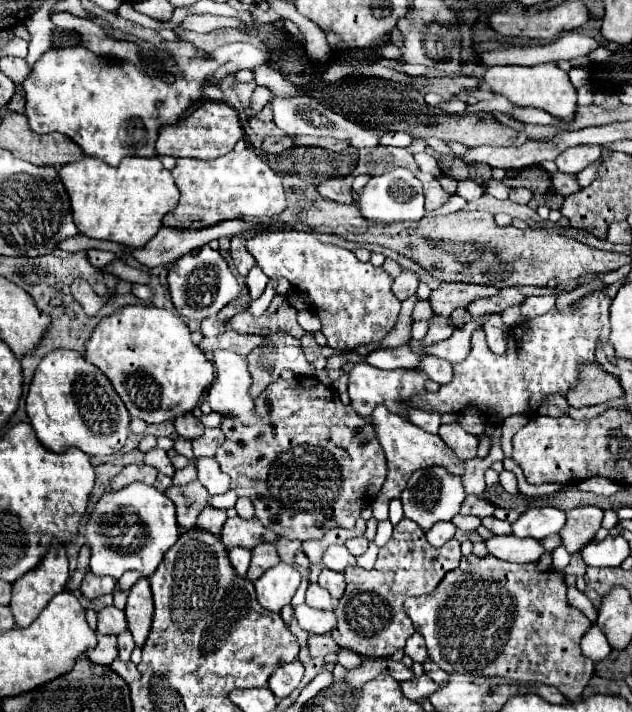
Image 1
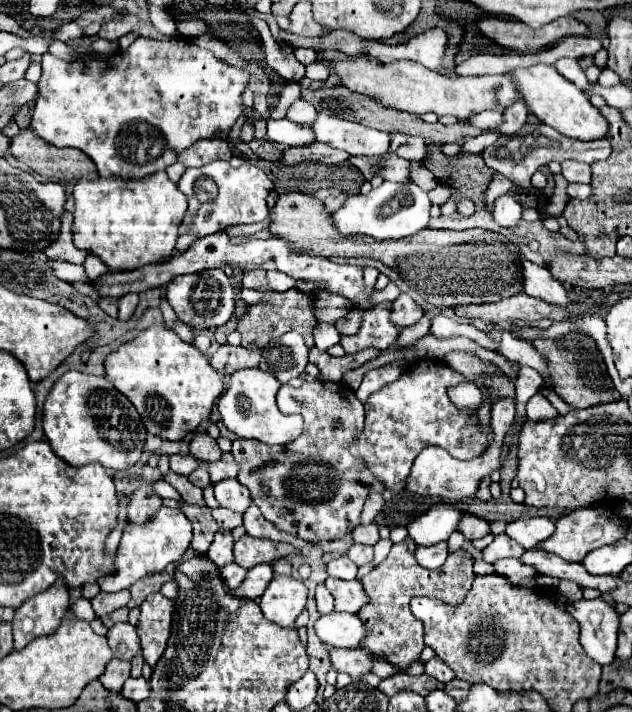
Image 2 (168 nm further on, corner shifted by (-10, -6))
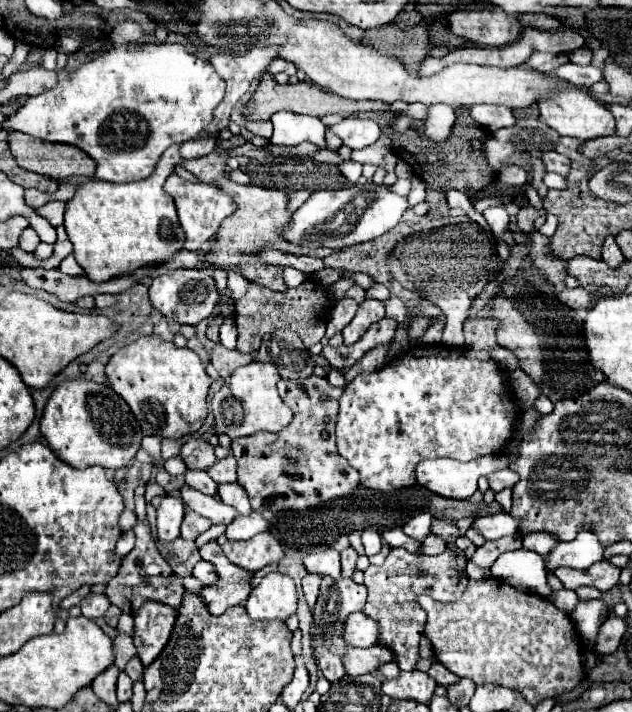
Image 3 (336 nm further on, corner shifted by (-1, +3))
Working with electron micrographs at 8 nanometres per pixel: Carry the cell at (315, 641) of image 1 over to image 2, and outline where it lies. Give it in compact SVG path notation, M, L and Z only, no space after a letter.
M330 649L330 661L338 671L358 679L370 671L374 657L364 649Z

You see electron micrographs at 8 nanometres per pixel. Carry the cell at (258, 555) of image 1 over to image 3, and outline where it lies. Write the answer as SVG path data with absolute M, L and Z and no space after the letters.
M217 580L213 586L207 586L199 592L201 600L205 602L207 610L213 616L219 616L231 606L239 606L247 600L251 592L251 584L229 584L223 580Z

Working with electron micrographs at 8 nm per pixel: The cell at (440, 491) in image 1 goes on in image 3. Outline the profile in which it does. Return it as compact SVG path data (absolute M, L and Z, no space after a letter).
M421 512L421 516L413 516L413 520L409 520L405 526L403 526L403 532L417 540L417 542L423 542L423 538L429 534L429 526L431 526L431 520L433 516L429 516L427 512Z

